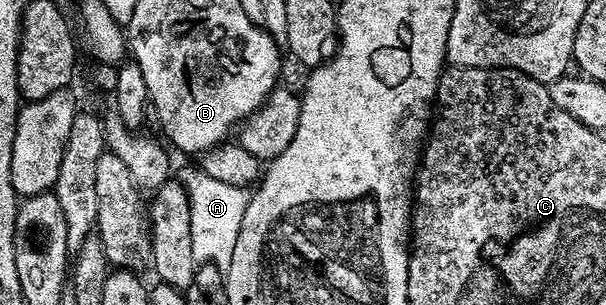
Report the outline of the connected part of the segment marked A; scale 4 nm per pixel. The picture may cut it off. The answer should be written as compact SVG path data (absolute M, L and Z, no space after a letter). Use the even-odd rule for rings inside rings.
M193 168L188 175L183 175L182 181L190 200L192 253L197 259L207 260L221 268L228 267L234 256L234 244L238 244L242 216L246 216L249 191L245 187L236 185L235 182L214 180L214 176L206 176L196 168Z

